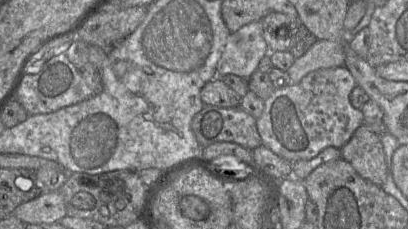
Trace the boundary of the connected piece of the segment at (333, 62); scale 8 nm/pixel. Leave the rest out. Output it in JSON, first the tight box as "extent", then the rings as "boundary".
{"extent":[287,40,345,85],"boundary":[[[317,40],[308,51],[296,58],[287,70],[291,85],[298,84],[310,72],[340,67],[345,64],[345,51],[339,41]]]}

